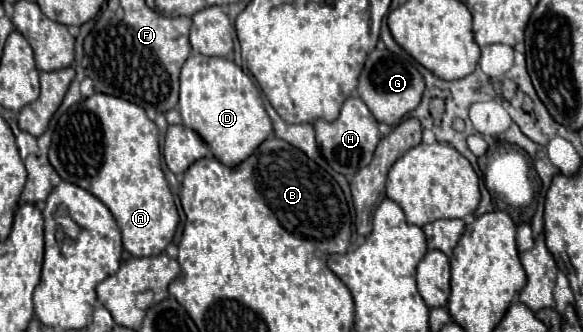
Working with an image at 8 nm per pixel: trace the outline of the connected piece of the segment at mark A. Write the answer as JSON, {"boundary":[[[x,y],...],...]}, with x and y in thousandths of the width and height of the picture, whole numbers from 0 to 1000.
{"boundary":[[[160,283],[122,319],[91,398],[84,488],[98,524],[160,590],[194,645],[225,771],[269,771],[297,723],[307,645],[276,512],[273,392],[245,325],[211,295]]]}

